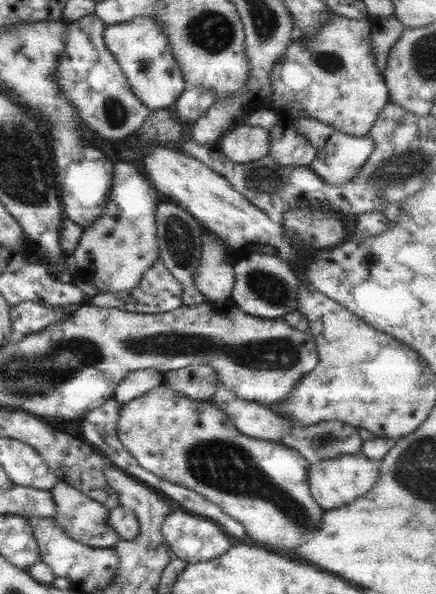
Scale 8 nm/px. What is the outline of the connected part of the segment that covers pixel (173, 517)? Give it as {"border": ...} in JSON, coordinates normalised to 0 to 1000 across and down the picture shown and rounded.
{"border":[[[417,857],[390,859],[374,874],[369,896],[378,912],[399,931],[399,938],[427,948],[459,948],[498,939],[521,929],[534,918],[534,912],[525,912],[525,906],[521,906],[525,901],[507,892],[498,880]]]}

